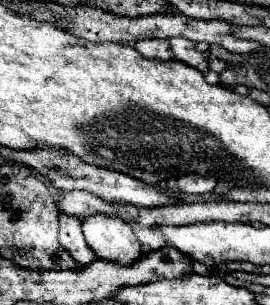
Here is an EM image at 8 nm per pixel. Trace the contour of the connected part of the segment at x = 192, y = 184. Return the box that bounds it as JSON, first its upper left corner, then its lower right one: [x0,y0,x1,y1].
[178,174,216,194]

